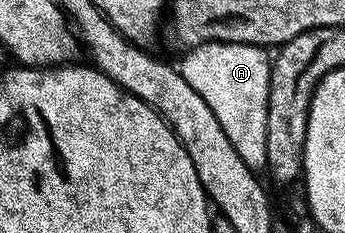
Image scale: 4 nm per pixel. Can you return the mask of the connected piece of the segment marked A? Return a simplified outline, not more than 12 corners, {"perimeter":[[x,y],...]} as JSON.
{"perimeter":[[200,43],[179,70],[254,171],[266,168],[268,50]]}

